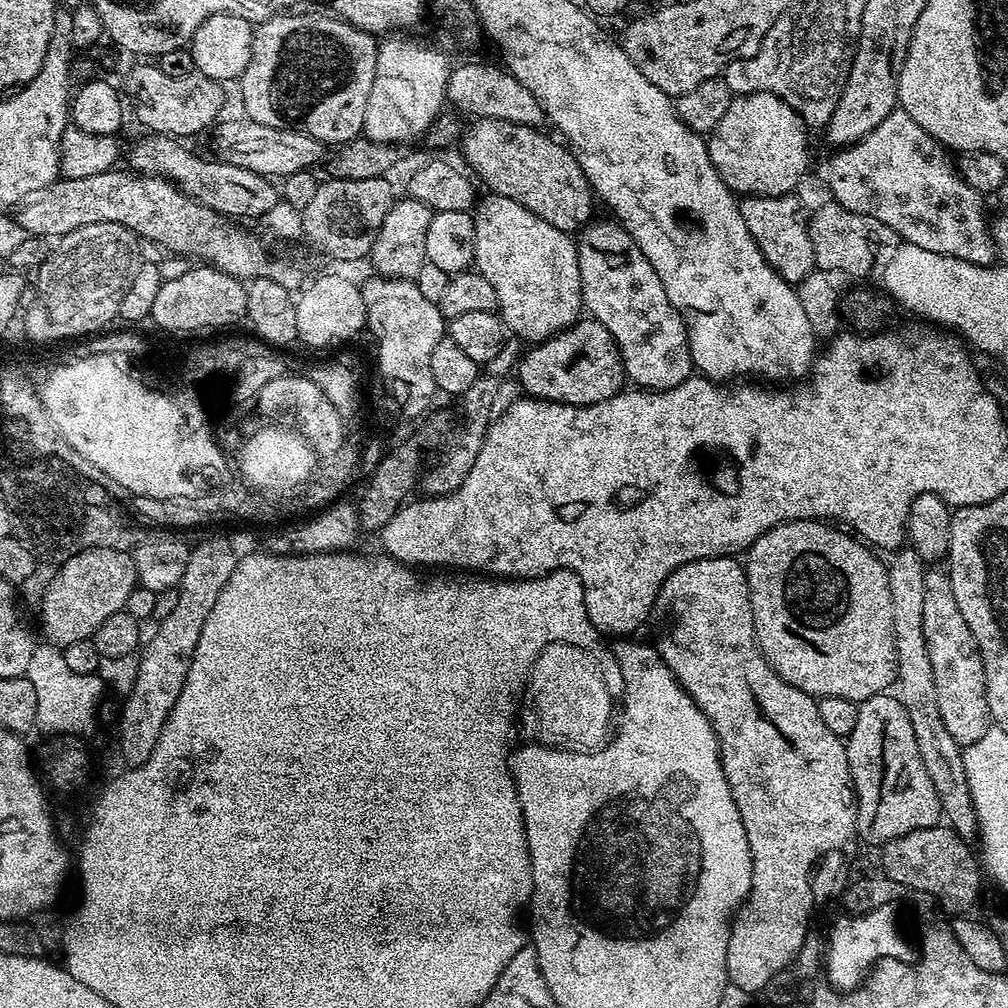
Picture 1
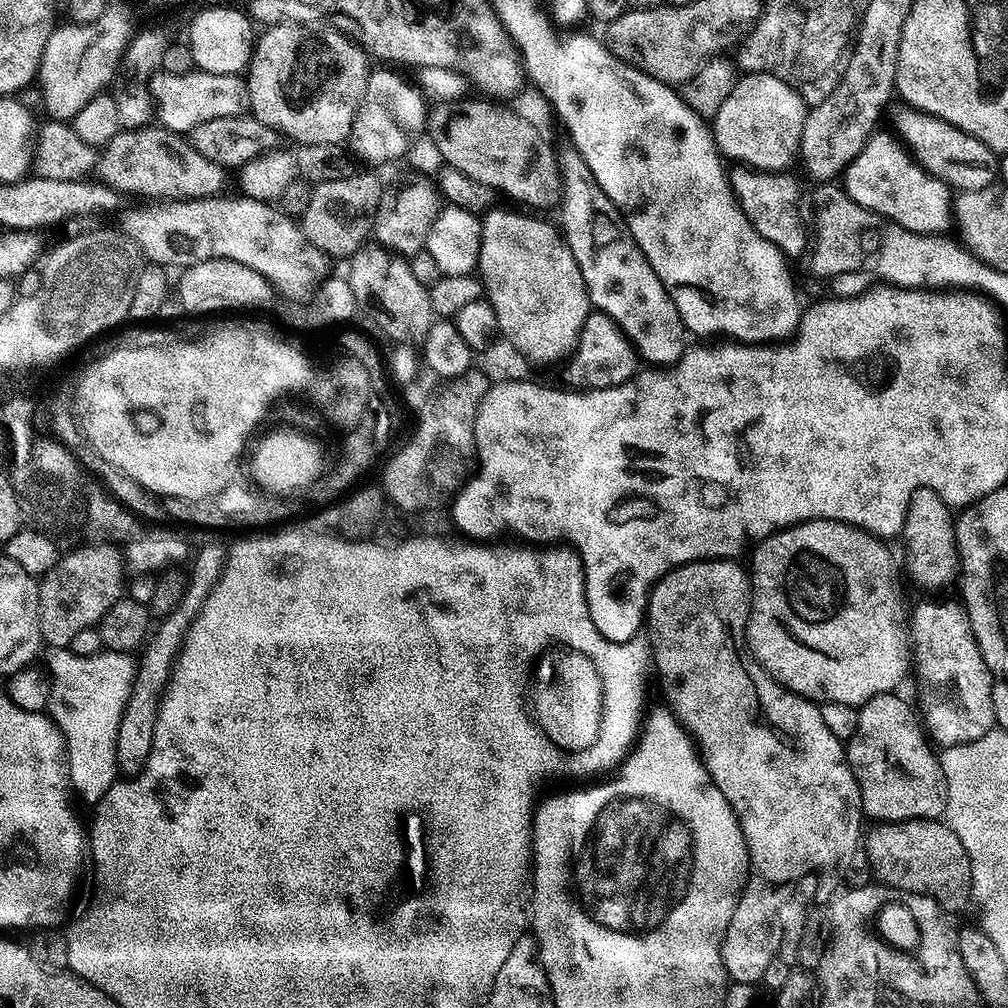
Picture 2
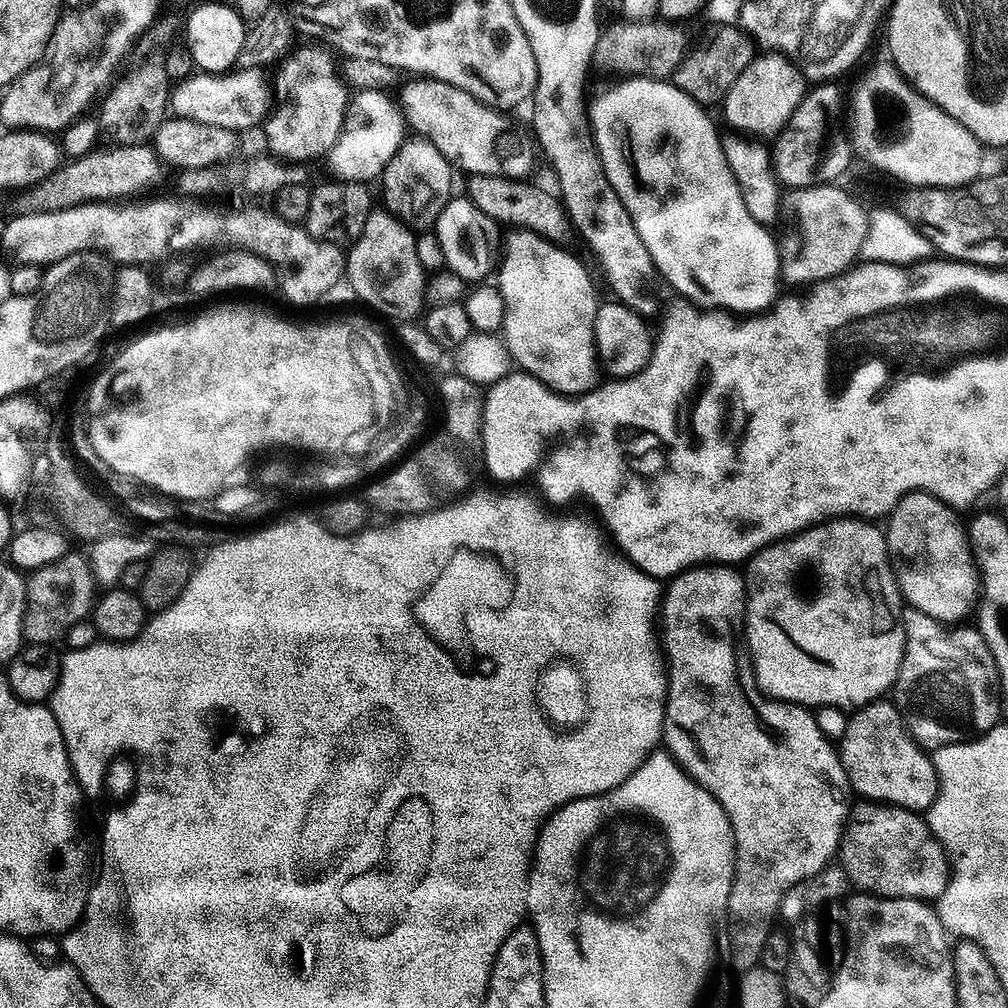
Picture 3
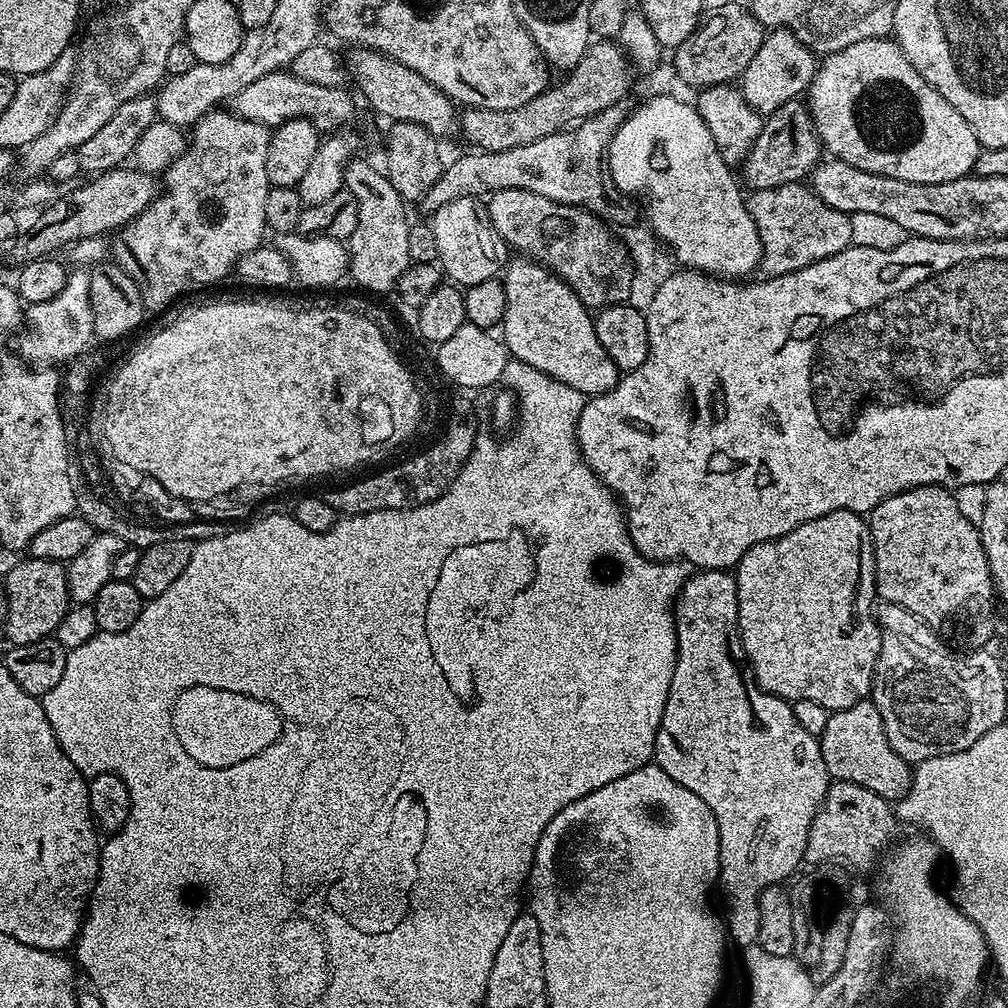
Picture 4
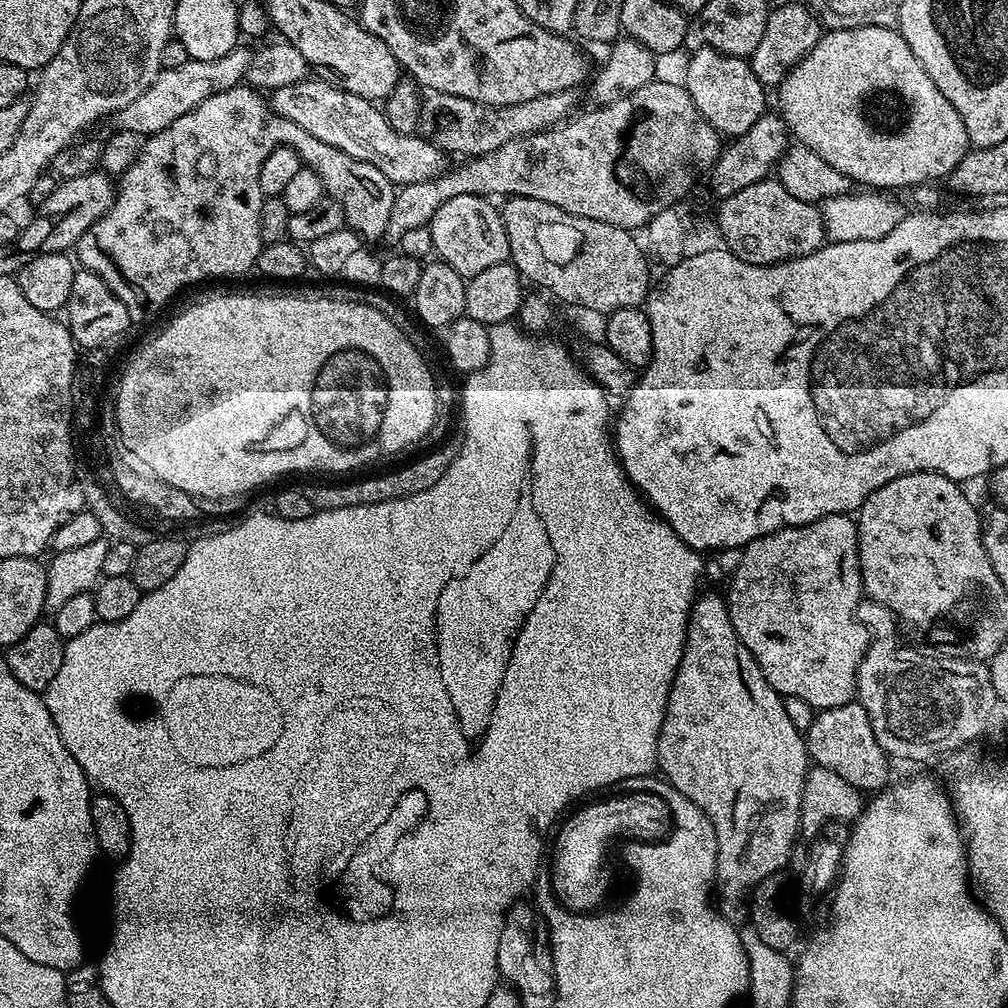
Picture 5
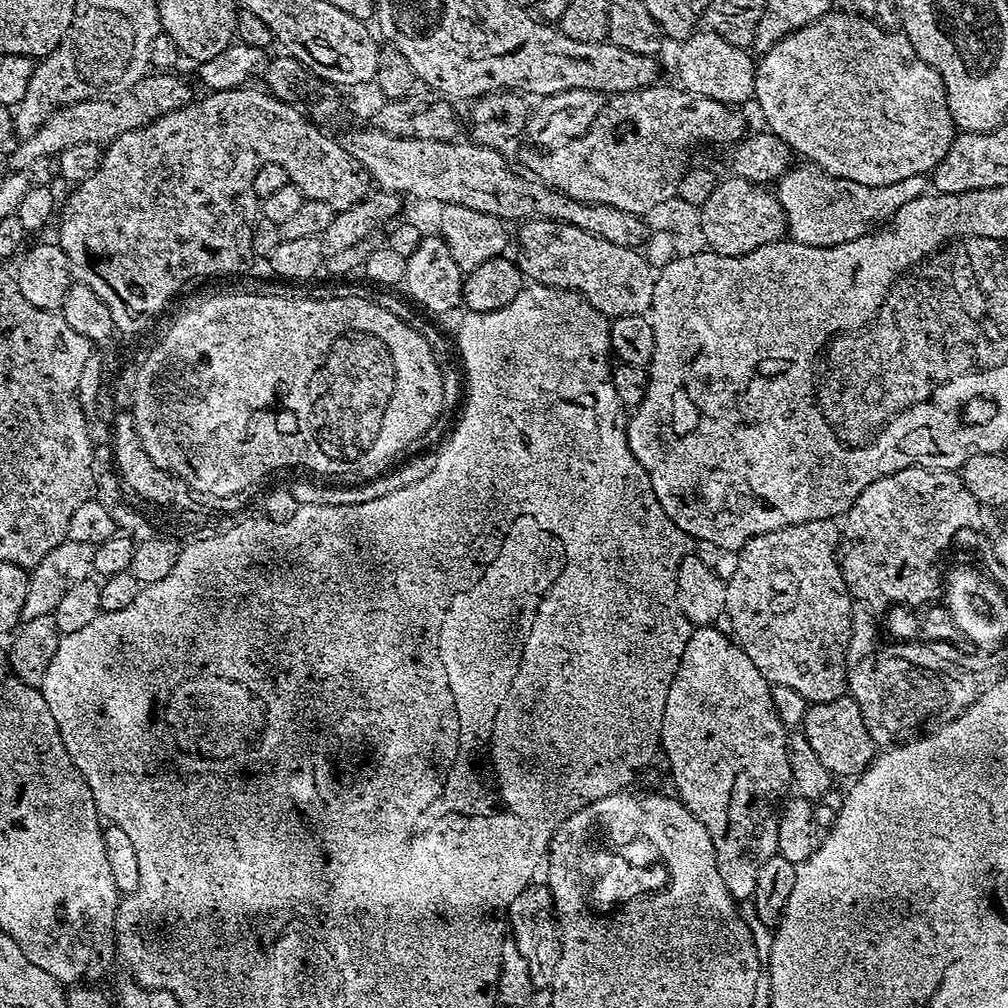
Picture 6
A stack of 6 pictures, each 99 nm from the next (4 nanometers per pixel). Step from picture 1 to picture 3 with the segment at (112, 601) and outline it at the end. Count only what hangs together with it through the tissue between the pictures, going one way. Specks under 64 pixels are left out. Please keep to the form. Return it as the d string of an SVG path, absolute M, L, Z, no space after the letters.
M75 554L63 556L58 558L58 562L50 562L50 566L27 573L24 590L24 639L28 644L49 646L55 645L55 640L63 641L70 626L89 619L98 596L98 585L87 559Z

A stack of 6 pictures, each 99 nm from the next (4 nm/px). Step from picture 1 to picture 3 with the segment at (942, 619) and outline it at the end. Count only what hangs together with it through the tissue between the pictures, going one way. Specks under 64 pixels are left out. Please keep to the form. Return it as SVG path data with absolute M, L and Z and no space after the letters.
M910 607L903 609L902 623L904 657L890 696L909 730L915 729L916 723L924 724L928 736L919 737L920 747L935 750L957 738L974 740L996 727L1002 697L997 691L996 663L981 632L964 628L968 626L949 630L930 614Z

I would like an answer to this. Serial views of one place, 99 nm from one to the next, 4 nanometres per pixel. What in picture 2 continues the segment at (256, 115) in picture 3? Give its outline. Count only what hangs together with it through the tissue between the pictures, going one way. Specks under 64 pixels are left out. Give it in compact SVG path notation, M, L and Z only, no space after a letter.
M199 70L170 74L161 71L152 77L150 87L155 119L172 132L187 134L202 122L210 122L214 118L243 116L249 111L248 85L245 77L240 74L210 74Z

